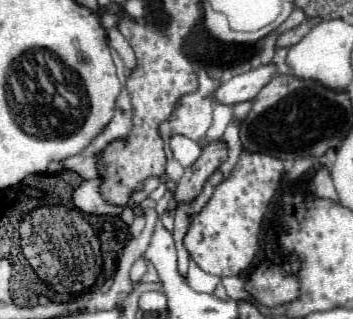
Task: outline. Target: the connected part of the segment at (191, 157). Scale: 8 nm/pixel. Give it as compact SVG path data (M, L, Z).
M174 134L170 136L170 150L174 154L174 158L184 166L188 168L194 160L198 160L198 156L202 154L202 148L198 146L198 142L186 138L186 136L180 136L180 134Z

